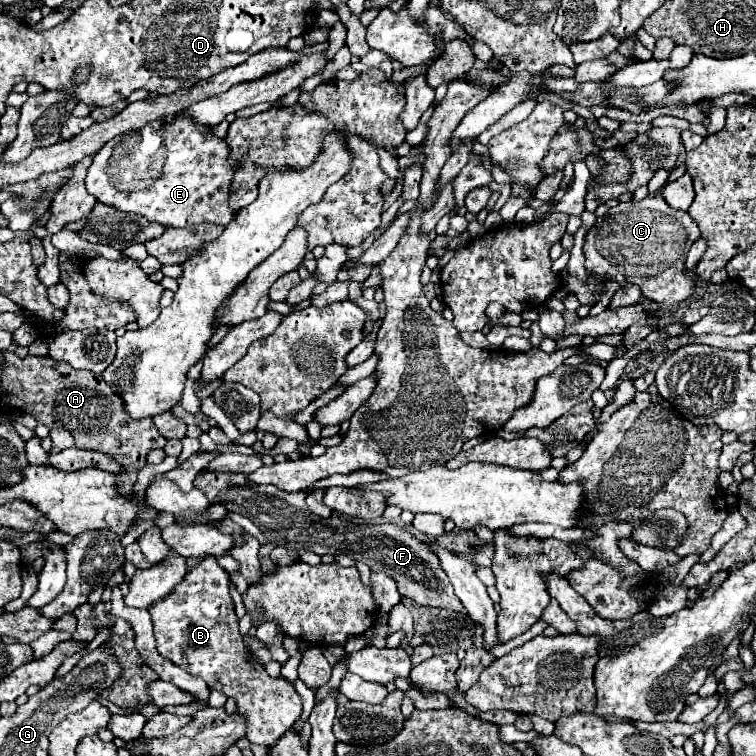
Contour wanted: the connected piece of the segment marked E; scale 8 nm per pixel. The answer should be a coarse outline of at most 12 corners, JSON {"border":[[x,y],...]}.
{"border":[[184,114],[140,131],[164,148],[156,184],[120,192],[112,144],[86,188],[100,204],[172,228],[230,224],[236,170],[224,138]]}

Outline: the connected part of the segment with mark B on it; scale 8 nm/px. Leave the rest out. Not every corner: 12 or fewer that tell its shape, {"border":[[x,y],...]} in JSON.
{"border":[[206,556],[152,604],[158,652],[234,696],[272,746],[294,686],[244,646],[230,576]]}

